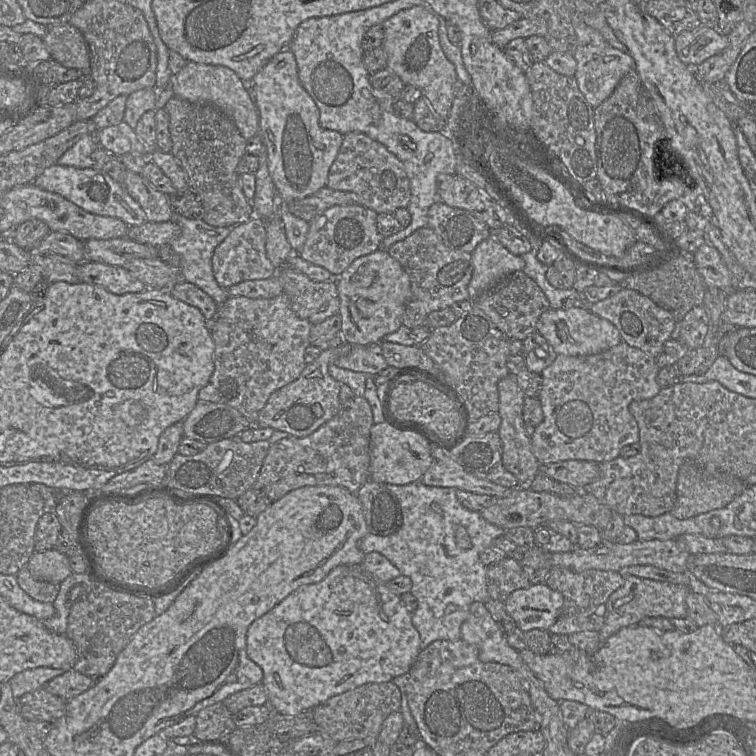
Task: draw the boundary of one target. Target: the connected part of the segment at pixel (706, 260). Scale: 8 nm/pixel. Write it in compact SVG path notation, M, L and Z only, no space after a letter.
M704 243L693 254L693 262L708 287L716 287L726 294L733 291L732 277L720 253Z

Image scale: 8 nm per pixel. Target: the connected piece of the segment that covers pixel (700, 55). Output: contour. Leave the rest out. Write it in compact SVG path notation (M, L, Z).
M701 25L675 37L678 58L688 66L698 66L706 59L721 53L729 44L728 36L717 28Z

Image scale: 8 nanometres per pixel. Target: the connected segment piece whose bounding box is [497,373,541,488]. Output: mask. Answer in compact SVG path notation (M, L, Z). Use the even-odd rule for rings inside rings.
M511 373L499 381L498 392L498 413L501 417L501 424L497 432L502 444L502 463L505 469L515 476L520 488L530 488L541 464L533 453L531 437L524 430L522 410L525 394L519 387L516 377Z

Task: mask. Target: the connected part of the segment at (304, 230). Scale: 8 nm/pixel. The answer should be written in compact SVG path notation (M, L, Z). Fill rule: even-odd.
M285 48L282 51L280 51L279 53L277 53L251 80L251 82L253 82L253 89L254 89L254 102L255 105L259 111L259 124L260 124L260 131L259 134L260 137L262 138L262 141L264 143L264 146L266 146L267 148L267 153L268 153L268 159L267 159L267 164L268 164L268 170L269 170L269 174L271 176L271 179L274 183L275 189L277 194L280 197L280 204L279 204L279 218L282 220L283 222L283 226L285 229L285 233L286 233L286 237L290 243L290 245L292 246L292 248L297 252L300 253L304 247L304 244L306 242L307 239L307 235L309 232L309 227L310 224L309 222L296 217L295 215L293 215L288 207L289 202L293 201L293 200L298 200L298 199L303 199L306 198L308 196L311 196L313 194L315 194L316 192L318 192L320 189L326 187L326 183L328 180L328 174L329 174L329 170L333 164L333 162L335 161L339 149L342 145L342 141L343 141L343 135L337 131L333 131L333 130L327 130L324 129L320 126L319 123L319 117L320 117L320 112L319 109L317 107L317 105L315 104L314 100L311 98L311 96L307 93L307 91L303 88L303 86L301 85L300 81L299 81L299 77L298 77L298 68L297 68L297 62L295 59L295 55L293 54L293 52L290 50L290 48ZM316 143L321 143L324 145L323 149L318 149L315 144Z

